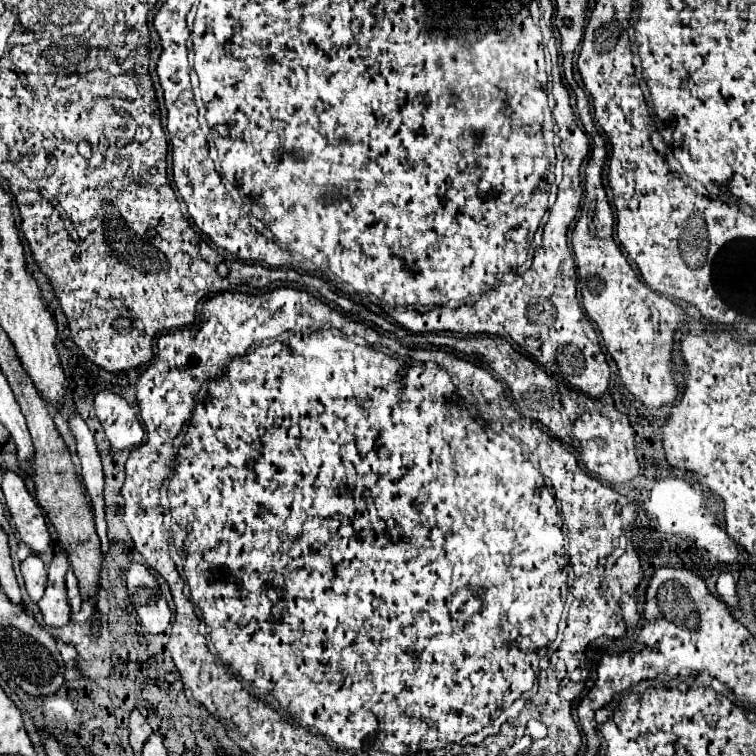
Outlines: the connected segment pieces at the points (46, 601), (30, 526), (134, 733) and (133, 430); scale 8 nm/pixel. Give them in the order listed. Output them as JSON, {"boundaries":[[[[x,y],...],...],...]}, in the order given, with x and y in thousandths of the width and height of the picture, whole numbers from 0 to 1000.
{"boundaries":[[[[77,729],[63,753],[61,784],[50,795],[53,811],[63,829],[85,829],[93,821],[93,800],[87,792],[87,774],[85,774],[87,753],[90,753],[87,731]]],[[[16,623],[3,631],[3,649],[8,660],[8,673],[19,687],[21,702],[42,729],[56,731],[66,724],[66,702],[58,687],[58,676],[37,652],[32,634]]],[[[177,938],[172,943],[172,959],[169,959],[169,964],[172,964],[172,985],[175,985],[175,991],[180,996],[185,996],[193,975],[201,970],[201,964],[198,964],[198,959],[193,956],[193,951],[188,948],[188,943],[183,938]]],[[[148,517],[130,520],[124,525],[124,544],[151,594],[175,594],[188,586],[190,567],[175,538],[159,522]]]]}

